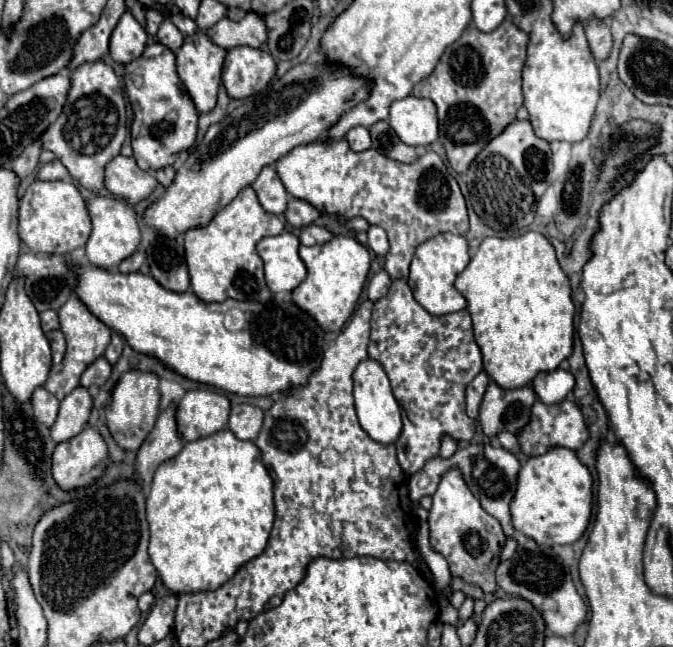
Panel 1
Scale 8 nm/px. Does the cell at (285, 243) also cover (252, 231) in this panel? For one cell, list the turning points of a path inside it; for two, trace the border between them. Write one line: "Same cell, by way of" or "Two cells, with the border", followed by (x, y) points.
Two cells, with the border (272, 295), (264, 277), (264, 262), (257, 252), (257, 244), (263, 238), (278, 236), (288, 229)

